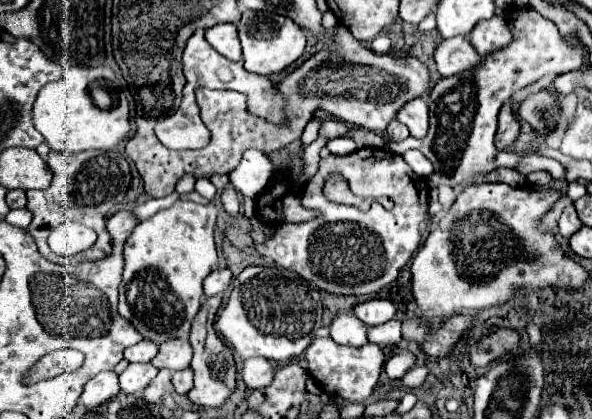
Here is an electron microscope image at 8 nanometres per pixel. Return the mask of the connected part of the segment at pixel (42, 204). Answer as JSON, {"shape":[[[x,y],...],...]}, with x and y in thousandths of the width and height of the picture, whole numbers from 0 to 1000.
{"shape":[[[83,360],[79,394],[90,408],[86,442],[73,456],[46,456],[46,499],[56,513],[56,527],[52,527],[46,551],[63,575],[63,589],[69,599],[69,609],[76,618],[90,623],[90,628],[110,632],[110,618],[96,618],[96,609],[79,585],[83,556],[93,542],[100,542],[103,527],[137,532],[137,537],[147,537],[147,542],[164,551],[160,585],[150,589],[147,599],[133,604],[117,628],[160,623],[160,618],[171,618],[171,613],[184,609],[188,604],[188,570],[177,551],[177,527],[191,508],[208,499],[211,465],[215,465],[215,451],[218,451],[218,437],[221,437],[221,408],[218,408],[218,389],[211,384],[211,375],[201,360],[137,360],[137,365],[127,365],[127,370]]]}

